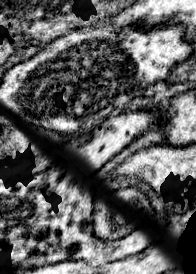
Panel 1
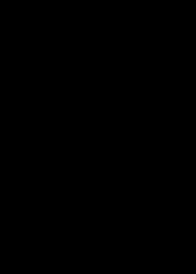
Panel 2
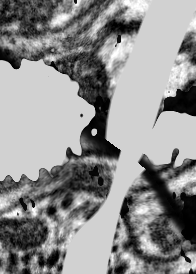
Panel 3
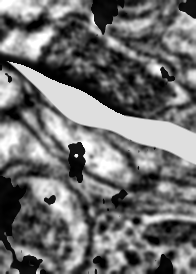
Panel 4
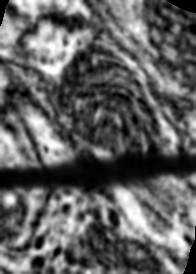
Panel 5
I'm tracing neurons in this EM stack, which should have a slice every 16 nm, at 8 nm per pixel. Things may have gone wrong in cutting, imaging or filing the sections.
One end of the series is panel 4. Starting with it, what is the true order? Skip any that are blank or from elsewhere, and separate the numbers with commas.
4, 3, 1, 5

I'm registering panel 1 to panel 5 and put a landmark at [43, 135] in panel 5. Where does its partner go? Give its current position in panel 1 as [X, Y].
[133, 124]

